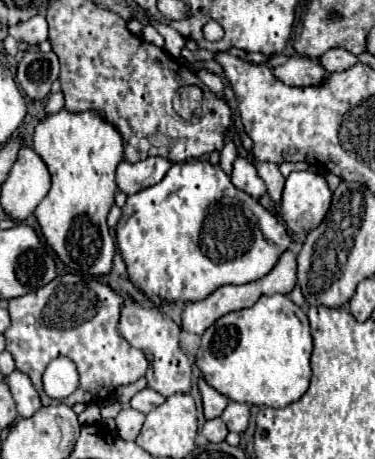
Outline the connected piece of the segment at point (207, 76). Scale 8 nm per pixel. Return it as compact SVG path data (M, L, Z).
M199 70L199 72L195 72L195 74L197 74L197 78L199 78L213 94L217 94L219 98L225 98L223 80L221 80L217 74L211 74L211 72L207 72L207 70Z

